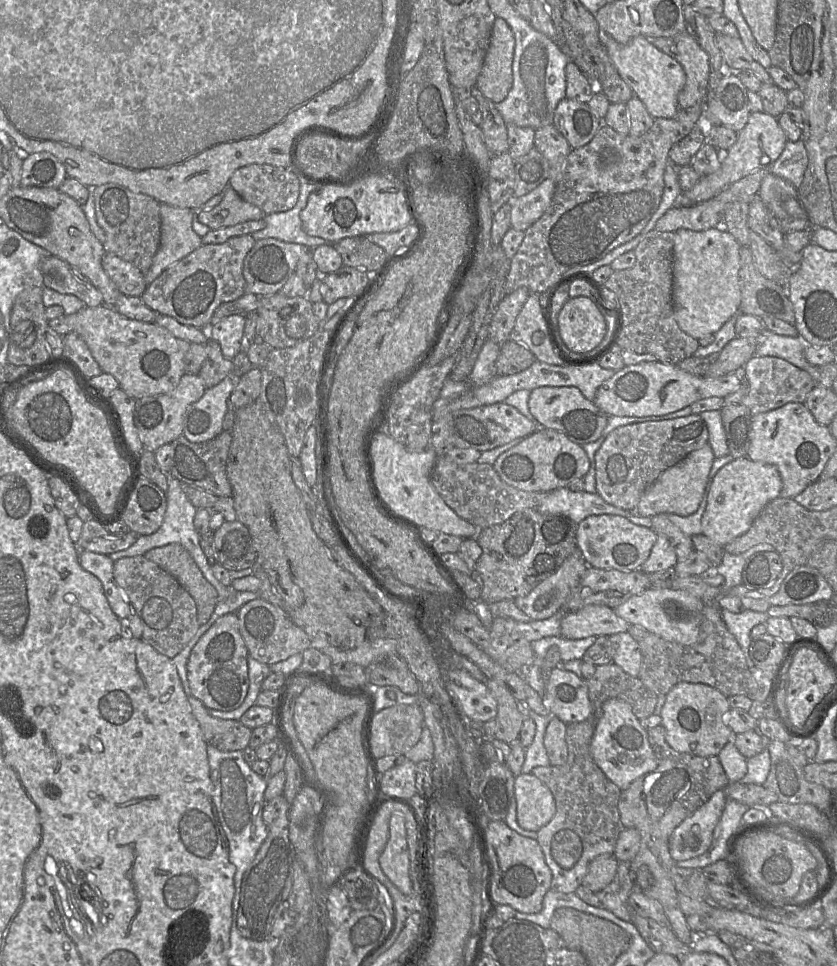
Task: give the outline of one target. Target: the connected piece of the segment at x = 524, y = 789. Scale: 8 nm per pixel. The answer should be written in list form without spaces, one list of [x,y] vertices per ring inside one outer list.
[[[520,773],[514,781],[518,824],[539,831],[554,817],[556,803],[551,790],[534,774]]]

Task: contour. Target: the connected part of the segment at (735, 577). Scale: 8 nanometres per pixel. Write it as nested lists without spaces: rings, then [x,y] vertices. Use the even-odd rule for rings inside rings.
[[[761,543],[738,555],[725,552],[721,564],[717,567],[710,566],[708,571],[703,575],[722,575],[724,577],[724,583],[718,587],[721,587],[722,592],[727,592],[731,588],[743,584],[742,572],[747,560],[758,552],[766,551],[772,552],[776,551],[776,549],[768,543]]]

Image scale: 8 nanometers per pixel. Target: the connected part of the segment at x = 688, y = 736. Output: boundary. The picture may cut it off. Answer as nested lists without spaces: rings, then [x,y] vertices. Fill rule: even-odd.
[[[680,682],[676,684],[667,693],[665,704],[661,711],[662,725],[665,728],[667,743],[678,752],[701,757],[718,756],[722,748],[729,741],[734,741],[736,736],[726,724],[726,714],[730,709],[728,697],[716,688],[703,683]]]

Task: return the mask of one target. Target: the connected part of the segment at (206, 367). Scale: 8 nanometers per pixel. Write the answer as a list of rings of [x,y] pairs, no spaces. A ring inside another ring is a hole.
[[[209,339],[205,345],[207,346],[207,358],[200,369],[199,376],[207,389],[232,375],[233,359],[224,357],[217,341]]]

